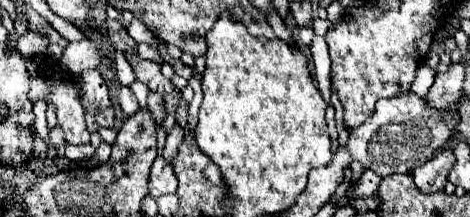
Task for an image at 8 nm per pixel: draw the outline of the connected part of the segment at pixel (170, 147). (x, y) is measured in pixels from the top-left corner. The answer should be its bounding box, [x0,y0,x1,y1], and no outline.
[162,125,184,163]

